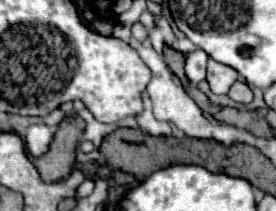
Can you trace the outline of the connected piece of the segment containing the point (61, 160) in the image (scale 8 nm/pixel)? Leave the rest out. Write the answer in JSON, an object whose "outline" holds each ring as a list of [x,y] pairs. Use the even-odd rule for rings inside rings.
{"outline":[[[68,115],[50,145],[50,151],[44,157],[32,159],[32,163],[38,167],[42,179],[48,179],[48,175],[70,175],[76,163],[76,147],[80,141],[80,135],[84,131],[86,123],[76,115]]]}

